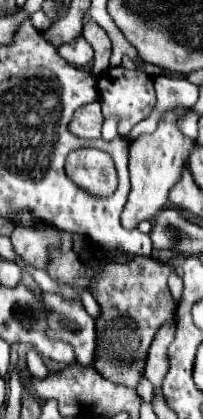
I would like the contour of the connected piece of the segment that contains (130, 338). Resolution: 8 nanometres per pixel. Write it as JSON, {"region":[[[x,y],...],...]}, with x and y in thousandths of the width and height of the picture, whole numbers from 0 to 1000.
{"region":[[[655,613],[616,628],[547,628],[507,642],[507,652],[468,666],[458,675],[458,709],[498,728],[507,752],[478,761],[478,857],[468,857],[468,881],[527,900],[557,914],[596,914],[626,924],[665,924],[685,914],[685,900],[714,876],[724,857],[724,833],[754,814],[754,800],[773,785],[823,766],[852,761],[862,752],[862,718],[833,699],[823,685],[823,661],[842,652],[842,637],[823,628],[793,628],[744,613]]]}

